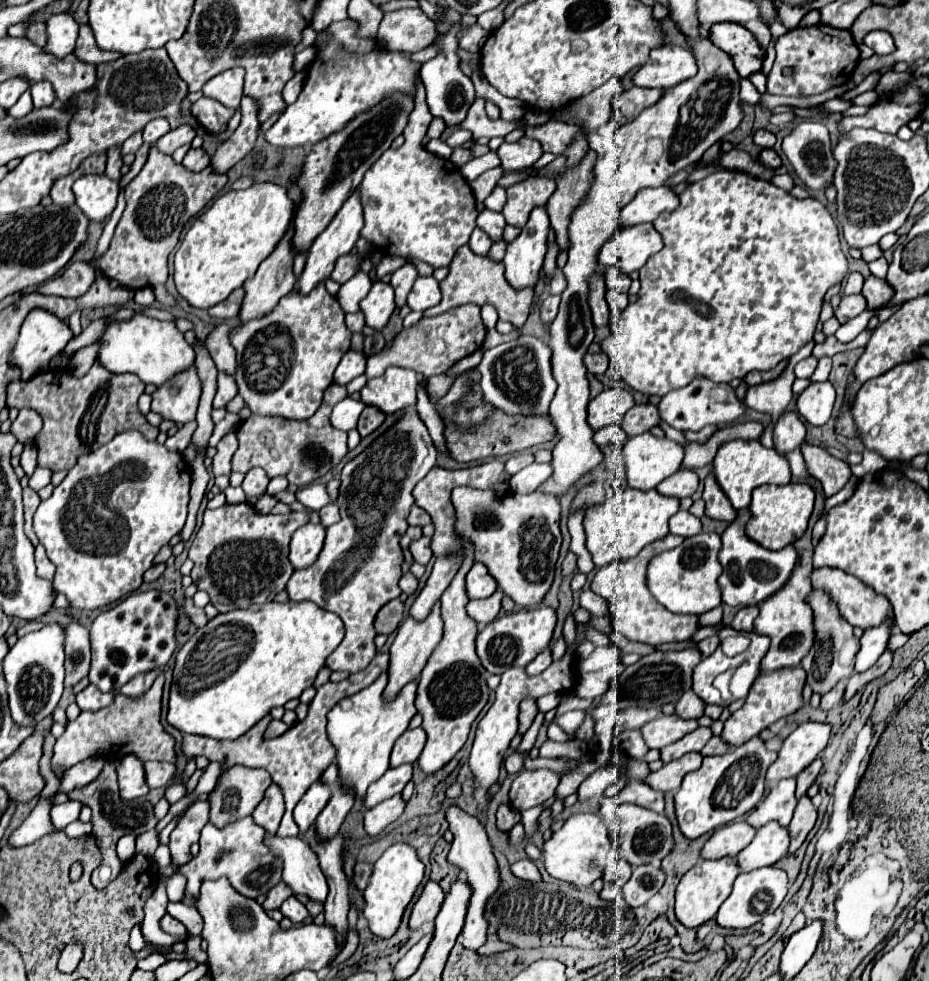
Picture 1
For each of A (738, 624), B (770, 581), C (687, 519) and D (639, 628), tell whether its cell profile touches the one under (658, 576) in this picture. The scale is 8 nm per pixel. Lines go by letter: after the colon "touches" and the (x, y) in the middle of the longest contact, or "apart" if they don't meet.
A: apart
B: touches (721, 567)
C: touches (693, 535)
D: touches (651, 593)

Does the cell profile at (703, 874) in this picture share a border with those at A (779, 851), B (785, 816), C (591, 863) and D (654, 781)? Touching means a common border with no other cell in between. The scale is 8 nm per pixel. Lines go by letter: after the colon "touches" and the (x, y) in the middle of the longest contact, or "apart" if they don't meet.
A: touches (736, 865)
B: apart
C: apart
D: apart

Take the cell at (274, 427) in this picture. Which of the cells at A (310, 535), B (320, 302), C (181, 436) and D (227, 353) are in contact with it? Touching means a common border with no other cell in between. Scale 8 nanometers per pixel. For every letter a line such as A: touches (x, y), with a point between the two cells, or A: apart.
A: apart
B: touches (296, 419)
C: apart
D: apart

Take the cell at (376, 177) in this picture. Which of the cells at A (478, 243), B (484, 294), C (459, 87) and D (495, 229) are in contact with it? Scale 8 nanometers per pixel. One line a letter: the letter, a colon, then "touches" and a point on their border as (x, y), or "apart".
A: touches (470, 235)
B: touches (455, 254)
C: touches (426, 94)
D: touches (476, 219)

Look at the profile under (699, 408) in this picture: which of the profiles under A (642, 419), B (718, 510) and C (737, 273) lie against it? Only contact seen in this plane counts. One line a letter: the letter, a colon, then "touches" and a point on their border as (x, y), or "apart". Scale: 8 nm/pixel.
A: touches (658, 413)
B: apart
C: touches (692, 381)

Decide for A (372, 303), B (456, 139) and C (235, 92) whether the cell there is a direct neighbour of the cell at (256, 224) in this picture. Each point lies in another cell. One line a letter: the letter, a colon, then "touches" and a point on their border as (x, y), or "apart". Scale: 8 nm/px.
A: apart
B: apart
C: apart

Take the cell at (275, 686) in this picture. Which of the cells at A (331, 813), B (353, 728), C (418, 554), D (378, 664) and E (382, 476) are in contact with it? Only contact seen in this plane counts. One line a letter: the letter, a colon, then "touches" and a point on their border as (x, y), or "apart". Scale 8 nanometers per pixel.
A: apart
B: apart
C: apart
D: touches (227, 739)
E: touches (329, 611)

